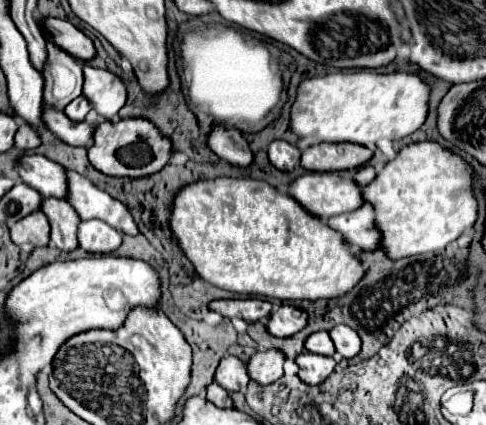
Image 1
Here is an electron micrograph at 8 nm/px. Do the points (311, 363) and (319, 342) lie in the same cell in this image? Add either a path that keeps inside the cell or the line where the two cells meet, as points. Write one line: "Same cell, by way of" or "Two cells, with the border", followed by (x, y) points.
Two cells, with the border (305, 351), (313, 352), (313, 354), (321, 354), (321, 356), (335, 357)

